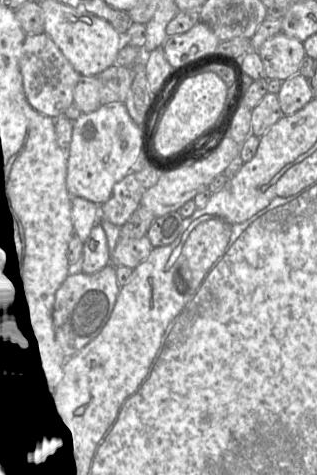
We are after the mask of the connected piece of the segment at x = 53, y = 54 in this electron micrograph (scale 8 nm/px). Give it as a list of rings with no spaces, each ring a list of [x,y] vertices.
[[[47,34],[26,36],[21,51],[20,70],[26,99],[39,113],[57,118],[74,103],[73,92],[80,74]]]

